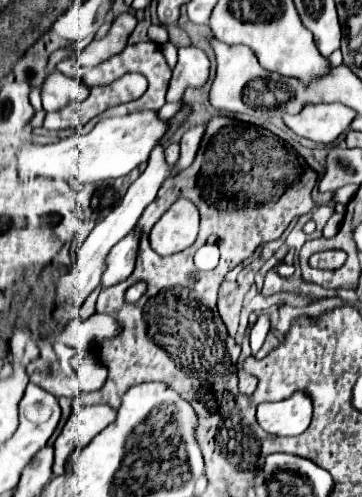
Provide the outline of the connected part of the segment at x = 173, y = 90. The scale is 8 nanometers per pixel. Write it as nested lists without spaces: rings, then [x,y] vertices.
[[[196,46],[178,48],[178,64],[166,92],[166,102],[182,102],[186,88],[202,88],[210,78],[210,60]]]

